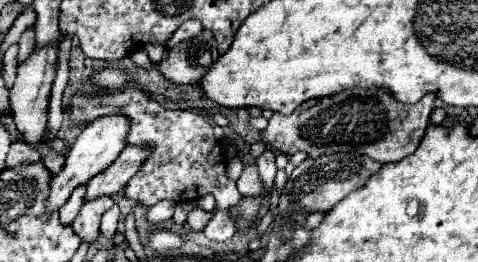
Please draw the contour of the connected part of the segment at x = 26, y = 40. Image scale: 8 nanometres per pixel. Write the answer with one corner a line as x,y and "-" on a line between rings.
30,26
28,30
24,30
24,34
22,34
20,42
18,42
18,48
20,48
18,60
20,62
26,60
26,56
30,56
30,52
34,50
34,46
36,46
36,34
34,34
34,26

